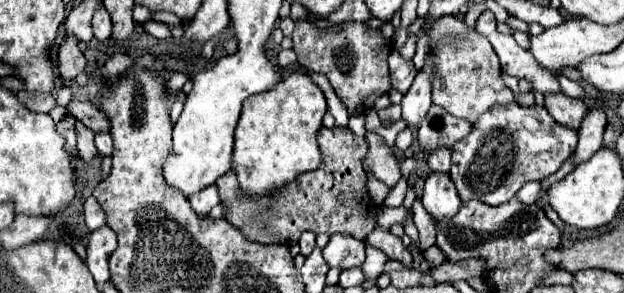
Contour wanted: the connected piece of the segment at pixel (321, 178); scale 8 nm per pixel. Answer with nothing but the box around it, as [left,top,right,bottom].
[216,127,378,245]

